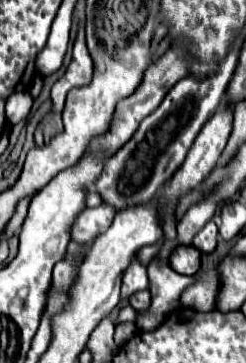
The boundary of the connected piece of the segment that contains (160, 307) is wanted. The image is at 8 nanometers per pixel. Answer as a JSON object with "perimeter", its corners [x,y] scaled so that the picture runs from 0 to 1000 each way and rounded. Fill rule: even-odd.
{"perimeter":[[[622,713],[622,719],[606,725],[598,747],[606,747],[606,802],[614,802],[614,840],[606,840],[606,851],[573,857],[573,871],[561,871],[557,857],[557,879],[549,887],[557,904],[577,915],[622,912],[622,906],[638,906],[638,901],[663,890],[663,879],[679,873],[679,862],[695,857],[695,840],[703,840],[703,835],[711,835],[711,829],[736,818],[744,796],[793,774],[793,763],[752,763],[752,758],[728,758],[728,752],[711,752],[711,747],[703,747],[687,730],[663,730],[663,725],[646,725],[638,713]]]}

